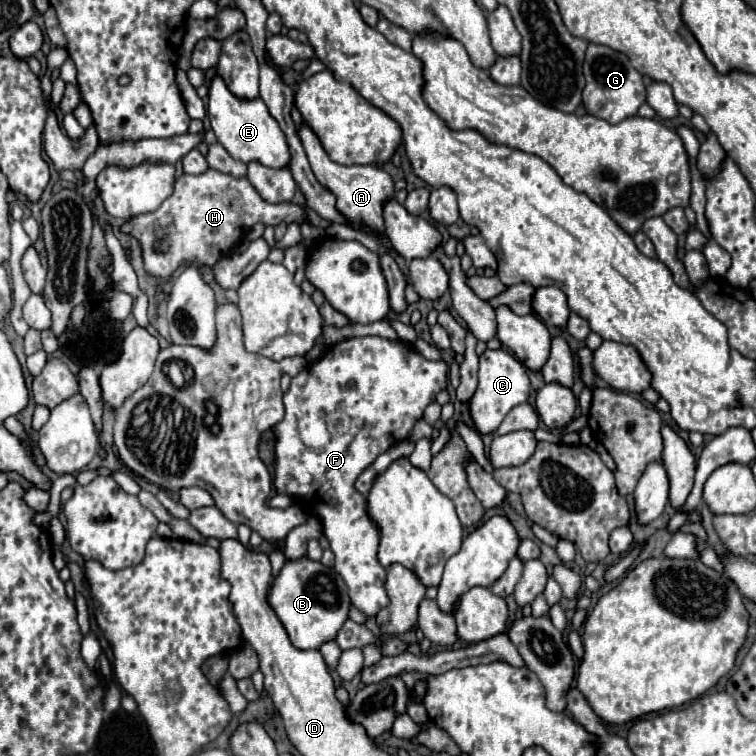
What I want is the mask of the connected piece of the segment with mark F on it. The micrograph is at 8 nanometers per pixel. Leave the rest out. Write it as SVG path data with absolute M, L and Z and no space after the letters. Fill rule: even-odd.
M383 336L349 338L331 346L317 362L303 368L291 378L289 390L283 394L285 418L273 426L275 434L275 478L277 494L291 496L311 516L317 516L323 534L335 554L335 570L349 588L351 602L365 616L375 616L389 604L385 590L387 570L377 560L379 528L367 518L363 494L357 492L355 480L369 468L375 458L387 452L393 444L409 438L413 424L421 420L425 408L435 402L435 396L447 388L447 364L443 360L425 360L419 350L413 350L401 340Z

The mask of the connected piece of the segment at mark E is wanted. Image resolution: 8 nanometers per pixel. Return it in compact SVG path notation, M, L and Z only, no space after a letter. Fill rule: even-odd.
M215 76L209 88L209 106L207 106L207 114L211 118L211 128L219 140L219 144L225 146L225 150L239 162L259 162L263 166L269 168L287 168L291 162L291 154L289 154L289 144L285 140L283 130L279 128L279 124L275 122L275 118L271 118L265 102L261 98L255 100L239 100L235 98L225 82Z

